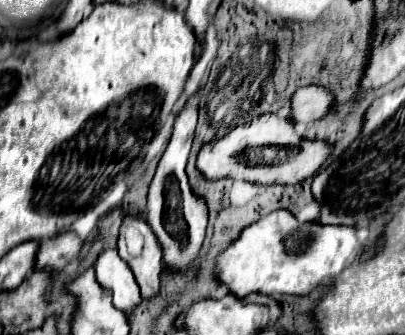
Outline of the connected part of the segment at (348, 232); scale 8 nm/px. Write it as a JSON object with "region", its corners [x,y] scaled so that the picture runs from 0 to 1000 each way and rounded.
{"region":[[[689,624],[605,678],[590,707],[536,761],[526,821],[585,893],[620,875],[659,887],[758,881],[798,839],[837,821],[847,797],[877,785],[891,749],[896,737],[877,713],[877,678],[793,678],[783,666],[738,672],[714,630]]]}

